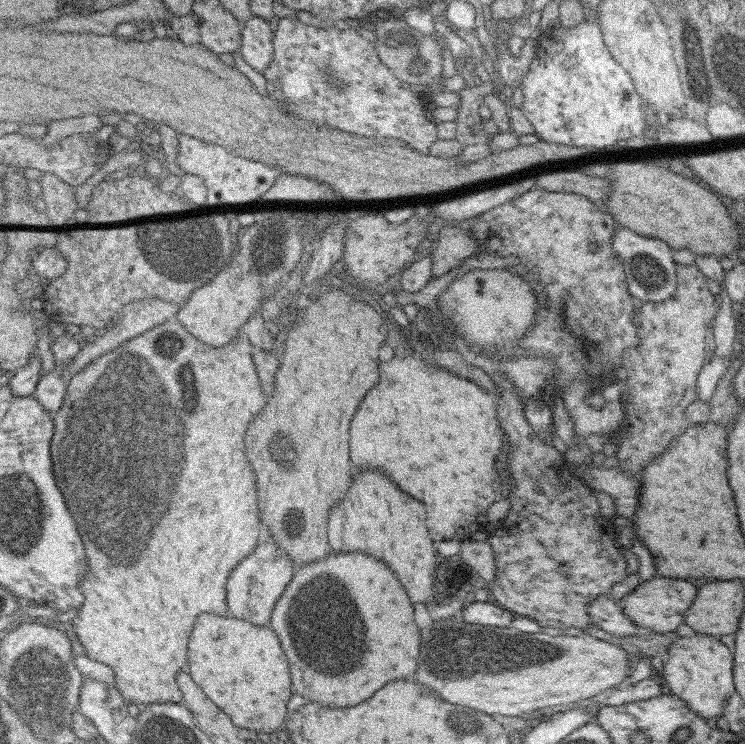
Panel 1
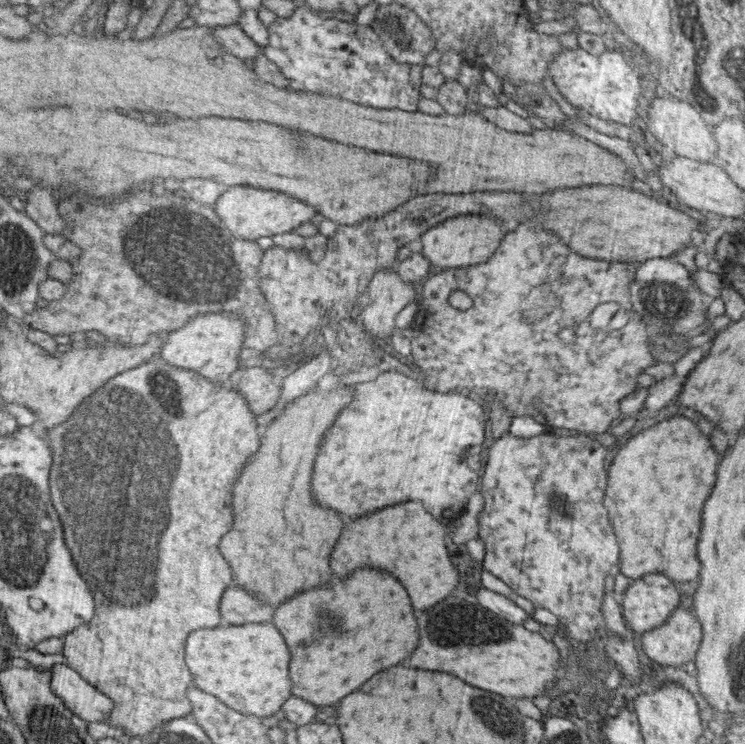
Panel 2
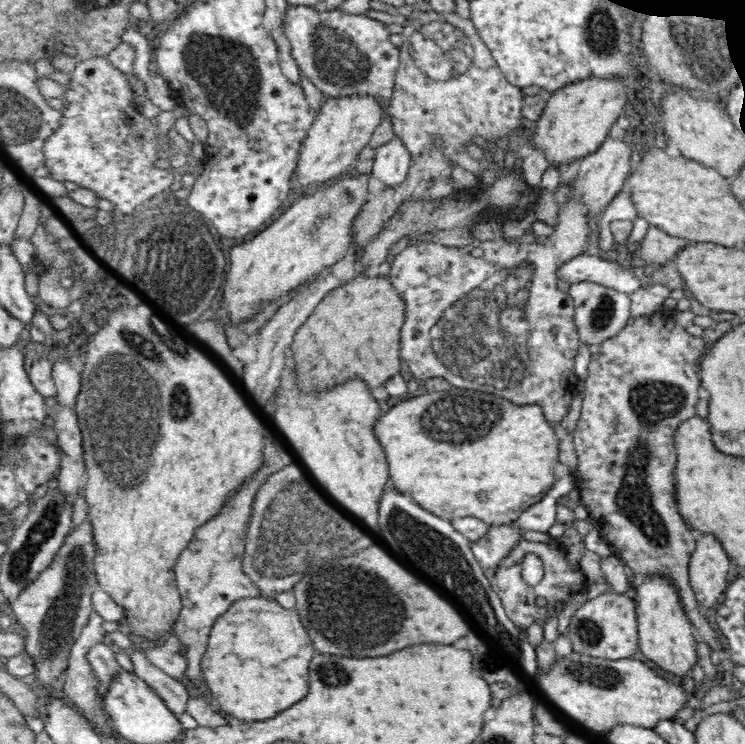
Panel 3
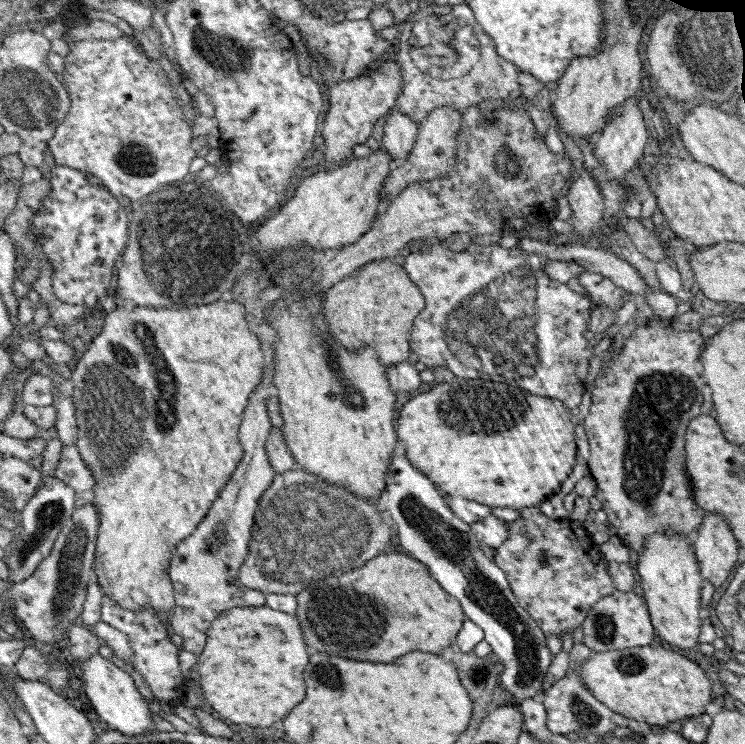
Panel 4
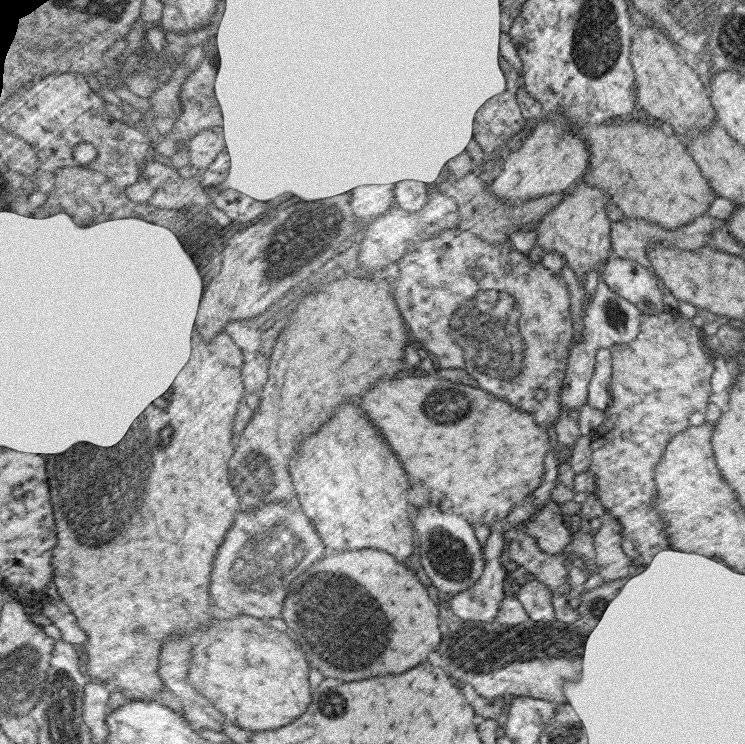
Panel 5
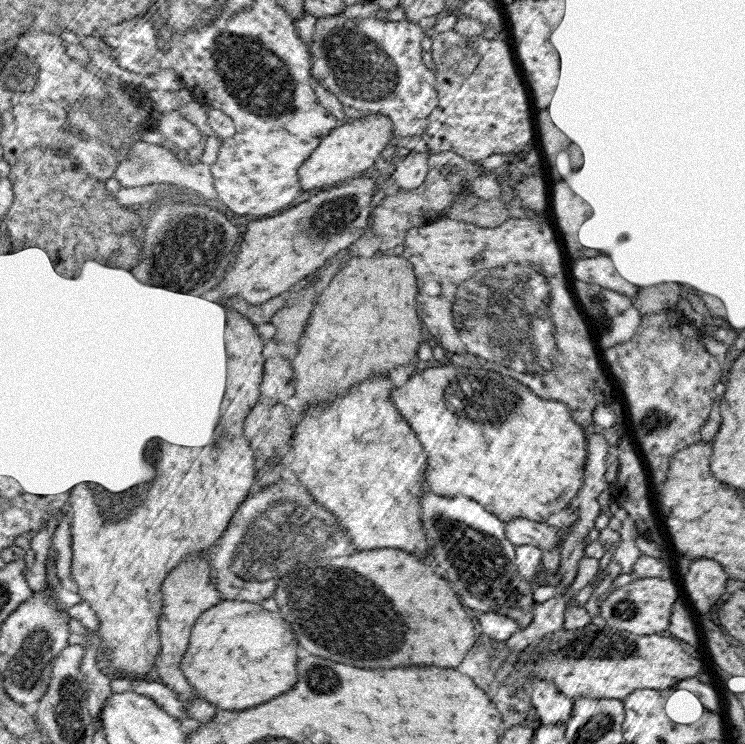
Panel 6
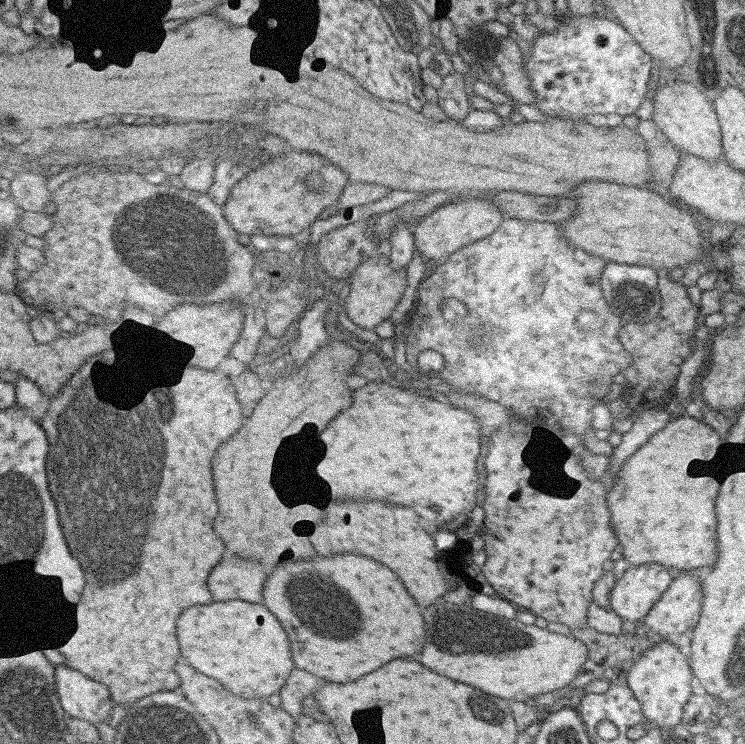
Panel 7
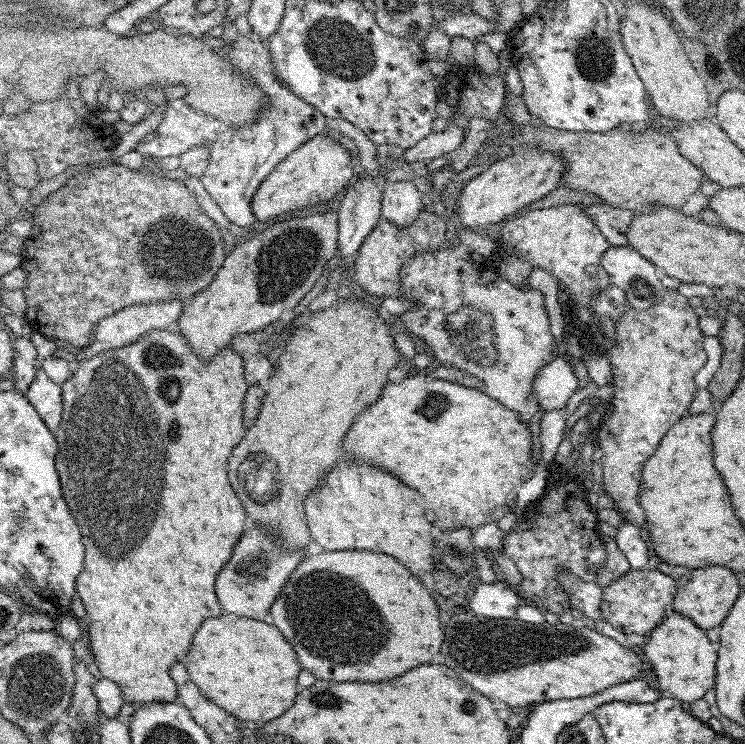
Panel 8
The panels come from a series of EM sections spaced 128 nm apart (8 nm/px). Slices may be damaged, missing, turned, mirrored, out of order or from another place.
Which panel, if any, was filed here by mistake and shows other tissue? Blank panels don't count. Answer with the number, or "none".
none

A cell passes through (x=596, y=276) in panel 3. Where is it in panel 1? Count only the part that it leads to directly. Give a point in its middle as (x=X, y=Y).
(x=652, y=273)

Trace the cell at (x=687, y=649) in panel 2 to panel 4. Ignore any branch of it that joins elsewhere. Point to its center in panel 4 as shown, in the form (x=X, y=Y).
(x=716, y=550)

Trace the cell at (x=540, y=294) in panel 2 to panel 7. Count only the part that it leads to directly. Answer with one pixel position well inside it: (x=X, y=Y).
(x=518, y=345)

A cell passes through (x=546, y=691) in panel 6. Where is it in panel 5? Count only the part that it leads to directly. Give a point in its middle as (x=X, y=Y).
(x=528, y=716)

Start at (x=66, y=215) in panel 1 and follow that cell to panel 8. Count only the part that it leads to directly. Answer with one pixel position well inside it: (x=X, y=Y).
(x=22, y=166)

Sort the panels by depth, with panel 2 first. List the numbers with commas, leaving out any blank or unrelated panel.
2, 7, 1, 8, 5, 6, 3, 4

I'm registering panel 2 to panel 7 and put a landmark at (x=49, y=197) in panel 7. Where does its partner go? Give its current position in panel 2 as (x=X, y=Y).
(x=55, y=207)

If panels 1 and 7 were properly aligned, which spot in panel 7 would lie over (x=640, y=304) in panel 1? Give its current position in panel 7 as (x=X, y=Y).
(x=622, y=323)

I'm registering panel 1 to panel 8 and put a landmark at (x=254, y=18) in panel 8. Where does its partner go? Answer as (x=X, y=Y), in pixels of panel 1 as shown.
(x=247, y=36)

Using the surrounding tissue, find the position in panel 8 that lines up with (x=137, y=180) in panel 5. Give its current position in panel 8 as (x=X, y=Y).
(x=126, y=177)

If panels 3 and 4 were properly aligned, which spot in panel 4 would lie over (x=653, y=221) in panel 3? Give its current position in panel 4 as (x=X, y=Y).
(x=657, y=217)

